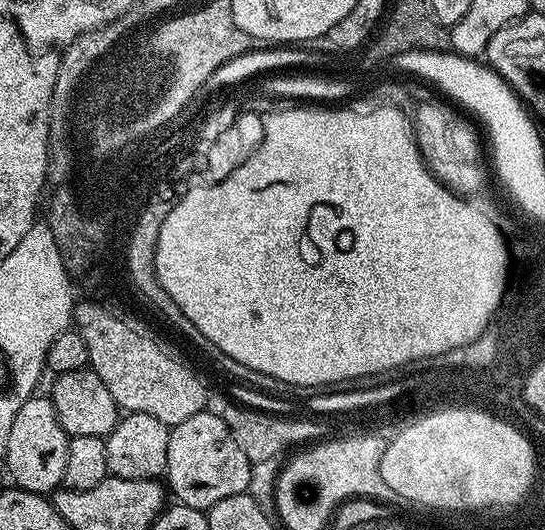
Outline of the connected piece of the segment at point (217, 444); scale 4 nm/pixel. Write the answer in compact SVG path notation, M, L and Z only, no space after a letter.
M204 411L185 419L185 423L170 426L170 430L169 459L167 460L165 481L169 486L170 496L172 493L175 496L172 498L178 504L197 507L206 511L212 509L217 503L221 503L221 499L229 499L229 495L248 492L252 462L238 445L238 441L231 433L229 426L223 422L218 414Z

